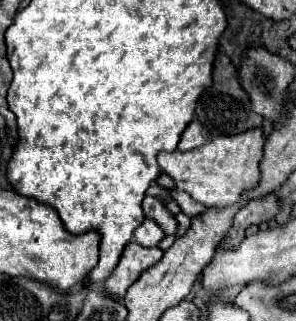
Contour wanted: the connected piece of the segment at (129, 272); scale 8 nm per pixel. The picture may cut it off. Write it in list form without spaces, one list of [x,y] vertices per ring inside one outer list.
[[[132,239],[121,254],[121,260],[111,274],[111,278],[103,284],[103,288],[117,300],[123,300],[127,288],[147,270],[151,264],[157,264],[163,257],[164,251],[158,246],[143,247]]]

